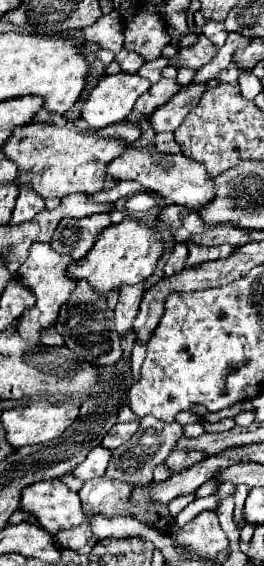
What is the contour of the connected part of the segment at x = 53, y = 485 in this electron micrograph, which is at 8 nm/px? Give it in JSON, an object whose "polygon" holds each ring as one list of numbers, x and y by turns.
{"polygon":[[61,478,47,480,47,482,37,482,33,486,27,486,23,490,23,496,21,496,21,508,35,514,39,524,53,536,59,530,67,530,67,528,73,528,73,526,79,526,81,522,85,522,85,512,83,512,79,494,69,490,69,486]]}

